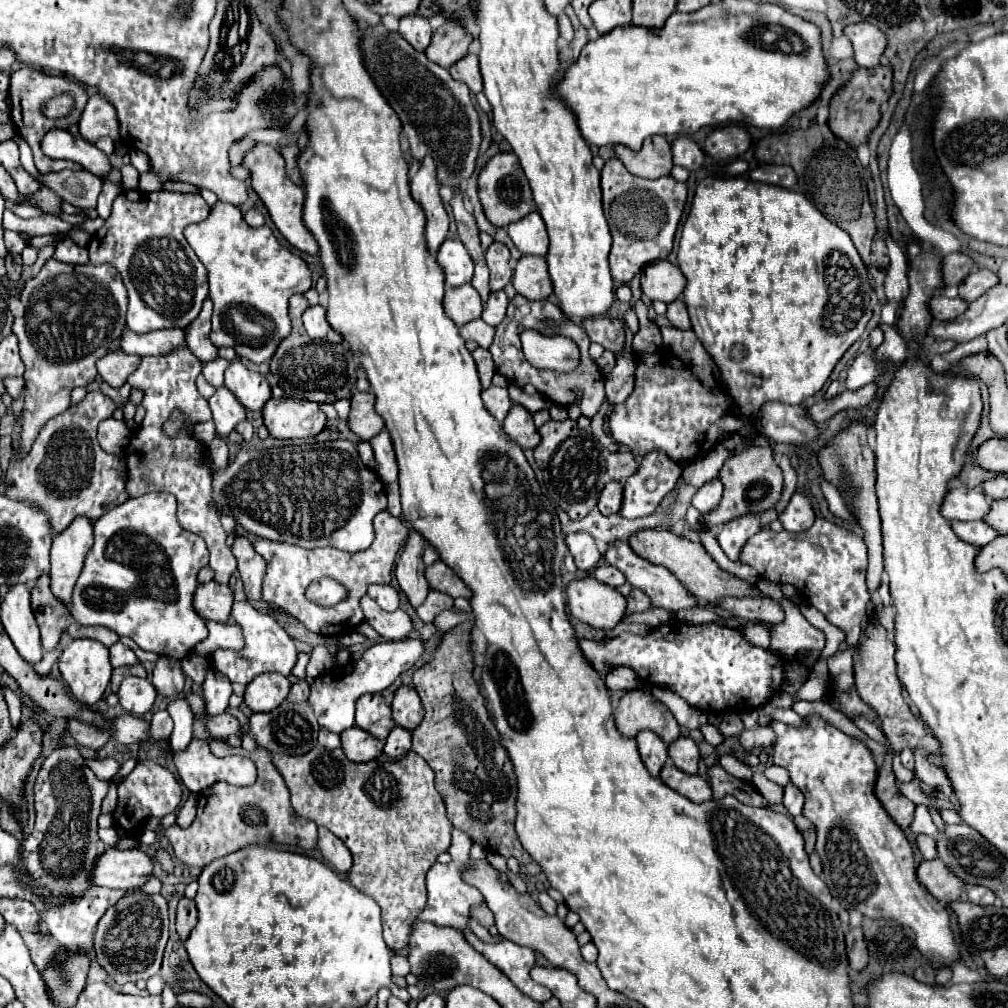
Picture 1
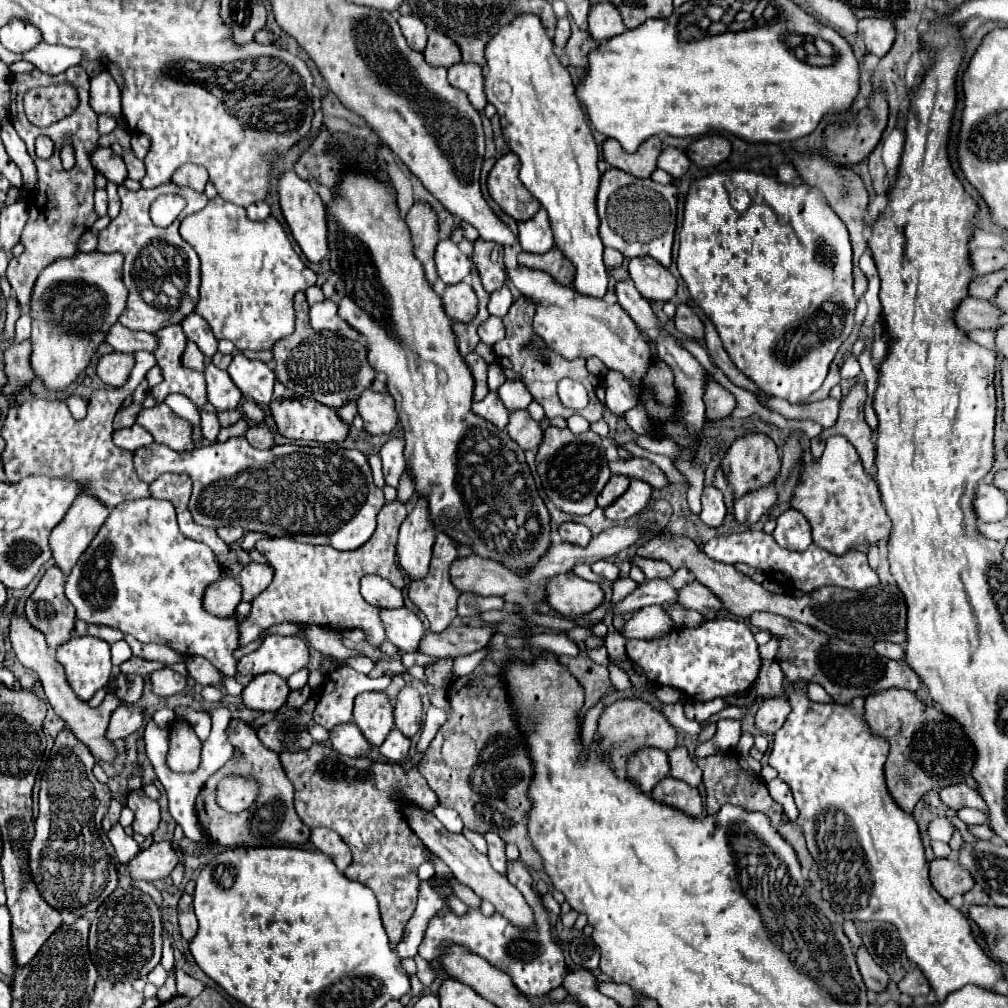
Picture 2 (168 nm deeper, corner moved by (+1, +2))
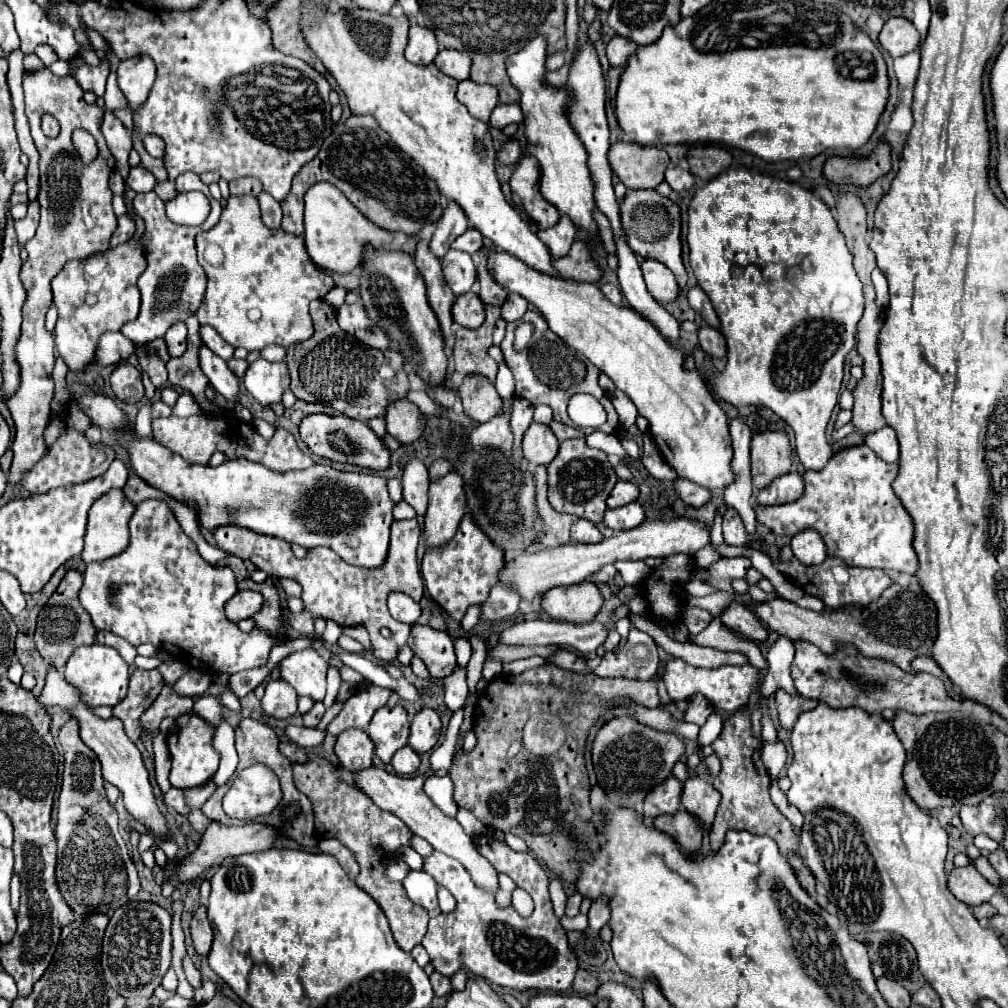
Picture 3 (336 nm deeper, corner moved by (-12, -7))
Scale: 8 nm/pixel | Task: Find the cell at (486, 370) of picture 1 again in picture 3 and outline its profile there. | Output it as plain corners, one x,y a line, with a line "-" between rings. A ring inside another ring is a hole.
466,375
460,385
460,397
464,401
464,413
478,423
490,421
502,411
502,399
496,387
484,375

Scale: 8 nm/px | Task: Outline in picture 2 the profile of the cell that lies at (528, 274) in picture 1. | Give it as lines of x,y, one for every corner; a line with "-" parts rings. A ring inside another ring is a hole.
551,248
545,254
519,252
519,264
533,268
533,270
549,272
561,284
573,282
573,264
569,264
569,260
565,260
565,256
561,254
559,248

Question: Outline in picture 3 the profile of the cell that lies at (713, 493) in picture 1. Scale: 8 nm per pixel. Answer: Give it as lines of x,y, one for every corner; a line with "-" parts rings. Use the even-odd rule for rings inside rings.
732,507
726,509
724,513
724,523
722,523
722,529
724,529
724,541
728,545
734,545
734,547
742,547
742,545
750,545
756,539
756,535
748,535
744,531
744,525
742,525
742,519
738,517
738,513
734,513

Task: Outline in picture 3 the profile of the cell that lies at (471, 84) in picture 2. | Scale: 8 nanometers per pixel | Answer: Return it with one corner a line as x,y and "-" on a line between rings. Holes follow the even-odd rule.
466,79
458,85
456,97
460,103
464,103
468,107
470,115
474,115
476,119
480,119
484,123
490,121
490,113
498,105
498,91
492,85
478,85
470,79

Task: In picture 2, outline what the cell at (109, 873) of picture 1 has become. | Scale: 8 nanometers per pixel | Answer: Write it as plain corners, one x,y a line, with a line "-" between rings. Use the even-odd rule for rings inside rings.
153,842
133,858
131,876
147,882
167,878
183,858
185,854
175,850
171,842

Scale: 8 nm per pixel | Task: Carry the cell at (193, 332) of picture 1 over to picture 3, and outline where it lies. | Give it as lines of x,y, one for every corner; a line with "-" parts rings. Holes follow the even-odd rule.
208,325
200,327
200,337
202,337
204,345
206,345
210,351
214,351
218,357
222,357
224,361
232,359
232,355
234,355
234,347
228,345
228,343
216,333
214,327
208,327

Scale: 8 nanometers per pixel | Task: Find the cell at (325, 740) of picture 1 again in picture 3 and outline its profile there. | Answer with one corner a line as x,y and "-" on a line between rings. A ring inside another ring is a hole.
290,725
286,729
286,735
290,741
294,741
296,745
300,747
306,747
306,749
314,749
314,747
320,747
324,743
324,737
326,733
324,731
318,731
318,729
310,729
310,727
296,727
296,725

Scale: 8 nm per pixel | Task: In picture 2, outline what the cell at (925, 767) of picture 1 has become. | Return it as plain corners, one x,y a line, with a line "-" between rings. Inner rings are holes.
955,784
955,786
947,786
941,792
941,800
951,808
951,810
961,810
961,808
977,808
981,812
987,814
987,804
981,798
981,794
977,790
971,790
967,784

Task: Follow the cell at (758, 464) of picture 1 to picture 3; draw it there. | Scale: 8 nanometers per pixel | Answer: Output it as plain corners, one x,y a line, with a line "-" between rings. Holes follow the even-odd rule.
758,433
752,437
752,483
764,489
776,477
792,471
792,449
784,433

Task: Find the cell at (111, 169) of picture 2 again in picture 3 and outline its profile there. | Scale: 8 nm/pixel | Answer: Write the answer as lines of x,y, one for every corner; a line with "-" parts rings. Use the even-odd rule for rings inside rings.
132,167
128,177
126,177
126,185
130,189
134,189
136,193
142,193
142,191
152,191
156,181
154,181
154,175
150,171
146,171
144,167

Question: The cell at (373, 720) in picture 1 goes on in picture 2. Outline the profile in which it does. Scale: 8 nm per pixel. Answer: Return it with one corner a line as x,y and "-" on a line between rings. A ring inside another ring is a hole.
363,692
355,700
353,720
371,746
381,746
393,730
393,704
385,692

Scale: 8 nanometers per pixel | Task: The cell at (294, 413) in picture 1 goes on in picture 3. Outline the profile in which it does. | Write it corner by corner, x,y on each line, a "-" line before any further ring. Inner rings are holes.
306,415
300,421
300,437
308,445
308,449
320,457
326,457
330,461
340,461
340,463
352,463
360,465
366,469
386,469
390,453
384,447
382,439
374,435
374,431
356,419
350,419
346,415

